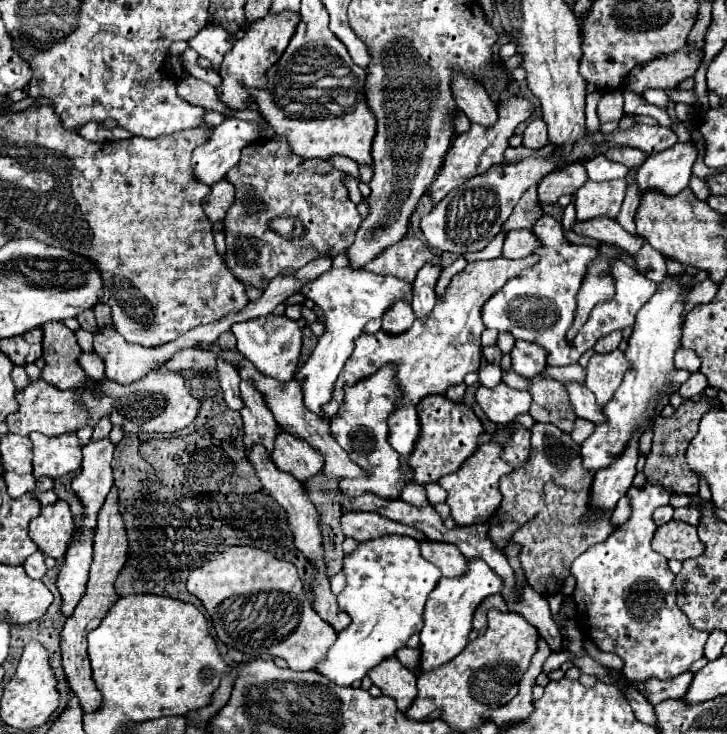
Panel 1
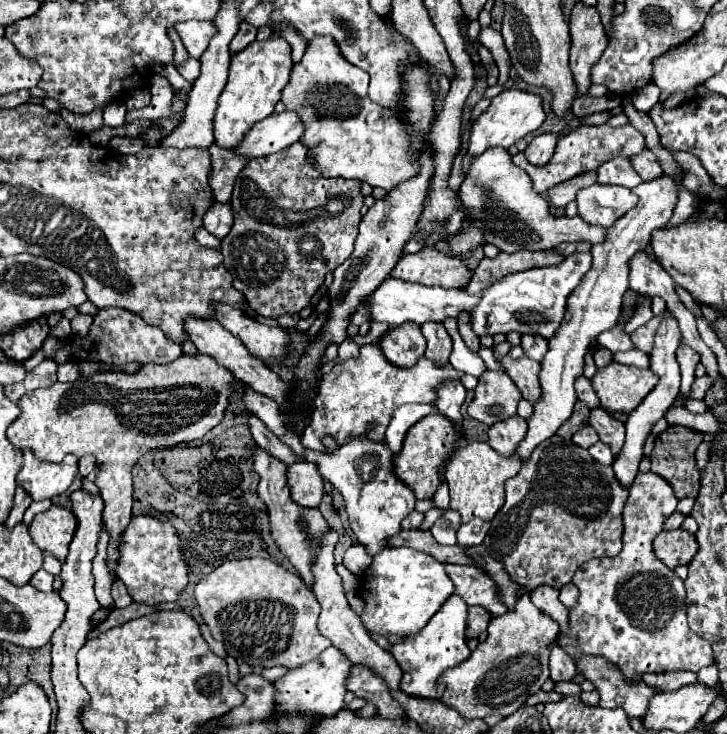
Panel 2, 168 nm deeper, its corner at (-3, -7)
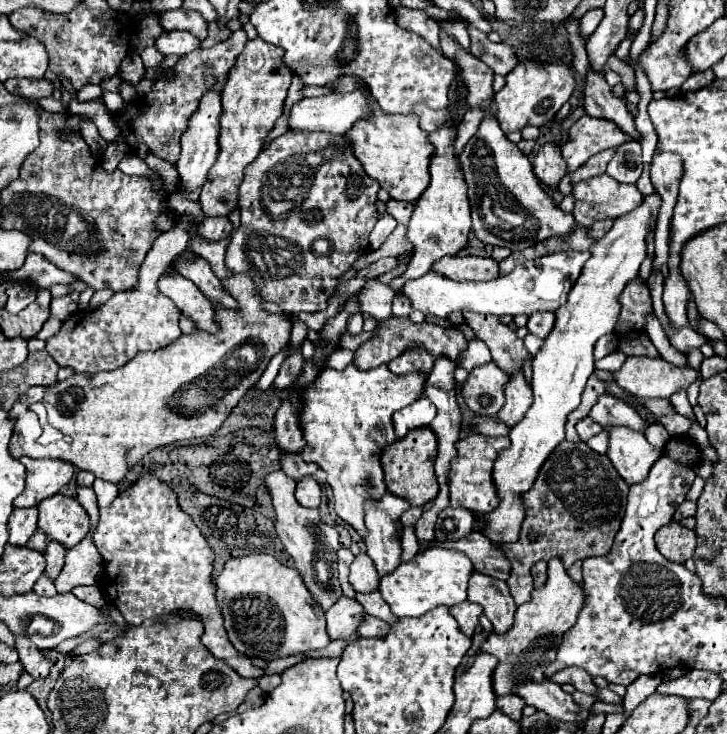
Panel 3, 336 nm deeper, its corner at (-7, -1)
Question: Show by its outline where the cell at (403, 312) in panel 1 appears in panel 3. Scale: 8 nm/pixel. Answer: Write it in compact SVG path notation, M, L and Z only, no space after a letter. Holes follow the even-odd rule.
M410 349L408 353L402 353L394 361L390 361L388 369L398 375L422 373L424 377L428 377L432 365L434 365L434 357L430 353L426 353L424 349Z

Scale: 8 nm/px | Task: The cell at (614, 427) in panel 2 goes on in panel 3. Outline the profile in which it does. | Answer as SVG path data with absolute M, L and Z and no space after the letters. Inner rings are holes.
M612 427L610 433L610 449L608 459L624 477L628 485L642 483L654 465L658 457L662 455L660 447L654 447L646 441L646 437L640 431L626 429L626 427Z

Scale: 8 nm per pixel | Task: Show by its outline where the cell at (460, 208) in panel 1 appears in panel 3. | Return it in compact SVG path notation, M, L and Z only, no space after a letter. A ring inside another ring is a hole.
M582 115L570 129L570 139L562 147L562 157L568 163L568 171L576 171L592 155L610 147L620 147L626 141L630 141L630 137L620 133L614 123Z

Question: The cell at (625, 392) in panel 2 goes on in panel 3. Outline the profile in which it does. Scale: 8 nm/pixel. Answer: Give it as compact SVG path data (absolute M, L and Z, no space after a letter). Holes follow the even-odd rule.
M628 357L620 371L614 373L616 383L638 397L658 397L670 399L672 393L680 389L688 389L690 383L700 379L700 371L692 369L690 365L678 367L660 357Z

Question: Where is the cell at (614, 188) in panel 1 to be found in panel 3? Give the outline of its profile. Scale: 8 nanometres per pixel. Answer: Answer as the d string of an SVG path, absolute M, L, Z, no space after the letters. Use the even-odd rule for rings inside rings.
M606 173L578 183L572 195L576 199L572 215L584 227L598 219L622 217L642 203L642 193L636 185L622 185Z

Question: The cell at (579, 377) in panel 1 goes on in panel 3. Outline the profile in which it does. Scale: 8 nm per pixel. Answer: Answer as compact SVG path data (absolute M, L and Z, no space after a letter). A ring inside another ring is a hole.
M606 393L596 401L596 405L590 411L590 417L604 429L626 425L630 429L642 431L646 427L646 421L636 413L636 409Z

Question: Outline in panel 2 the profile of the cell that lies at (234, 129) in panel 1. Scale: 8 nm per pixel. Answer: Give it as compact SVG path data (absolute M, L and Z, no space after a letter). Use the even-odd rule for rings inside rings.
M282 111L274 113L262 121L258 121L234 147L232 151L236 155L242 155L246 159L256 159L262 155L270 155L276 151L282 151L284 147L296 143L302 135L304 127L300 121L300 115L294 111Z

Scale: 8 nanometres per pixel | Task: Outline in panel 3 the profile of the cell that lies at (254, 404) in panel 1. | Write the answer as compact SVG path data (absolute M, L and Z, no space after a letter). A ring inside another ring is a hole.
M282 471L270 473L266 477L266 485L270 489L272 503L276 509L276 533L280 537L286 553L296 561L296 569L298 569L300 577L304 579L304 585L312 593L314 601L322 609L330 609L330 605L334 605L334 601L338 601L338 597L342 595L342 589L338 583L338 557L336 557L336 551L340 549L338 533L330 525L324 525L320 521L318 509L302 507L296 501L296 497L294 497L296 483L290 477L286 477L286 473L282 473Z

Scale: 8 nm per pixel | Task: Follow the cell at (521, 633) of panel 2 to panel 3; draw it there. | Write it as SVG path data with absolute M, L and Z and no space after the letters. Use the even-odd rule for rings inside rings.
M562 559L548 561L548 579L542 589L532 591L532 601L524 603L516 611L516 623L504 635L492 633L482 645L484 653L490 653L500 659L500 665L494 671L494 691L498 697L512 693L514 683L524 683L528 679L542 681L546 665L550 665L562 643L562 635L574 625L582 605L586 601L584 587L574 583L566 573Z

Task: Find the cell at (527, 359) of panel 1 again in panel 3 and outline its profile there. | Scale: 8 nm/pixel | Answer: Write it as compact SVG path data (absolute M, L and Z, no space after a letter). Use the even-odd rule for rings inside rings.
M532 313L530 315L530 321L528 321L528 329L532 335L544 339L552 327L554 327L554 313Z

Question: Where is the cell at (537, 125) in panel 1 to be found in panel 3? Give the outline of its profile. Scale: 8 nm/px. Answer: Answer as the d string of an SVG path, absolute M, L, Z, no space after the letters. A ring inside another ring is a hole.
M546 143L536 151L534 173L544 185L548 185L552 189L558 189L558 181L568 173L566 161L562 159L558 145Z

